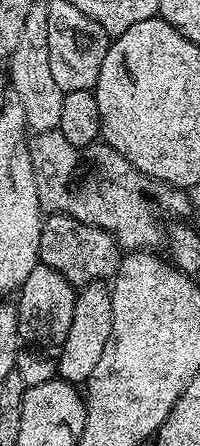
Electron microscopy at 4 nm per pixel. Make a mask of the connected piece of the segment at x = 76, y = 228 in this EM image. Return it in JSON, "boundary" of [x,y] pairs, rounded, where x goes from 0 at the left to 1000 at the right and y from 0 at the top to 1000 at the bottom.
{"boundary":[[[245,480],[210,496],[195,529],[200,594],[275,601],[370,643],[430,641],[445,632],[555,628],[615,576],[585,543],[505,507],[460,507],[375,493],[350,480]]]}

